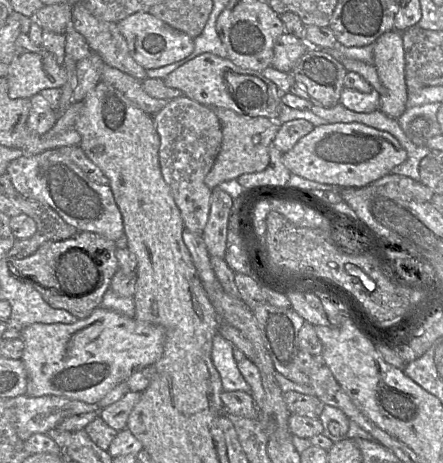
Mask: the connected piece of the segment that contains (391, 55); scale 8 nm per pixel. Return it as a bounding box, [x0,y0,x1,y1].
[371,30,407,119]

